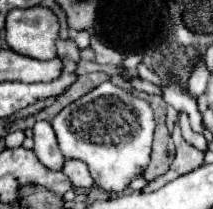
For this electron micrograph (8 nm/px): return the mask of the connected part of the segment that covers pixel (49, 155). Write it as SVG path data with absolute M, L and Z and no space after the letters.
M47 119L35 121L33 141L35 141L33 151L37 153L39 161L43 161L43 165L47 165L49 169L61 169L63 167L63 153L59 151L51 121L47 121Z

